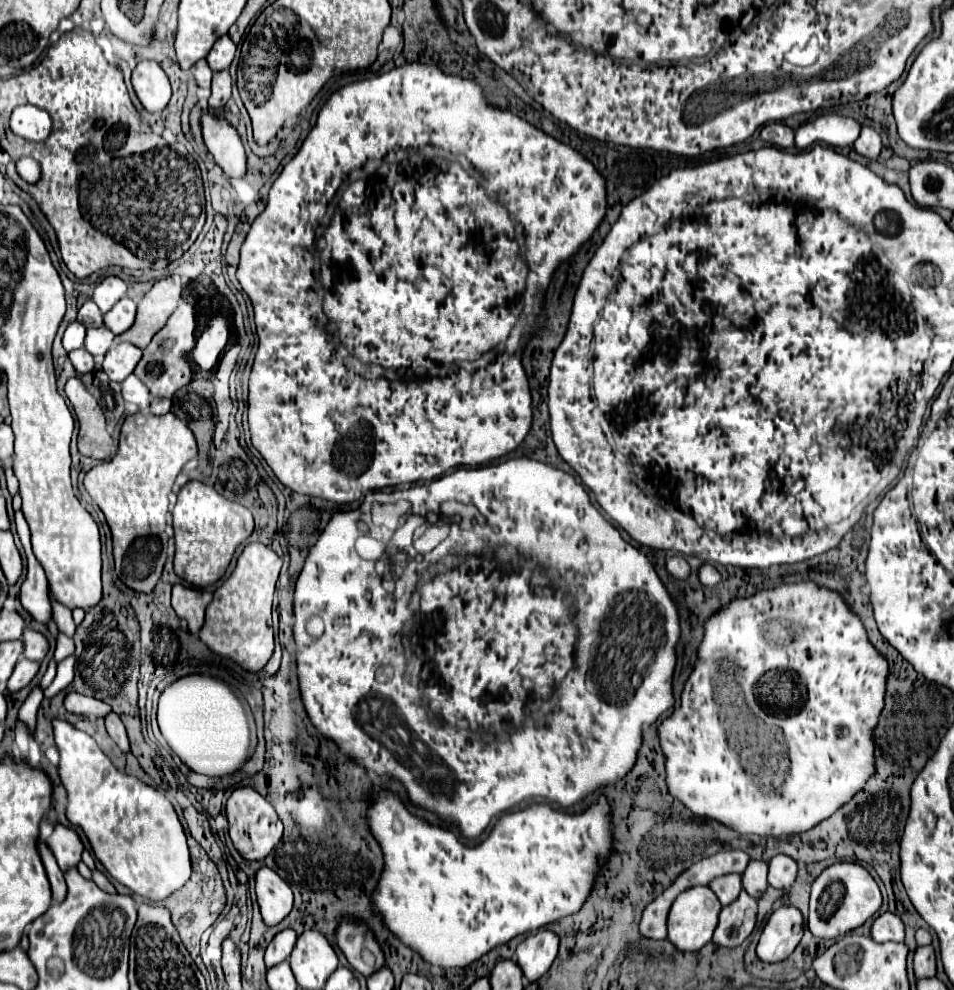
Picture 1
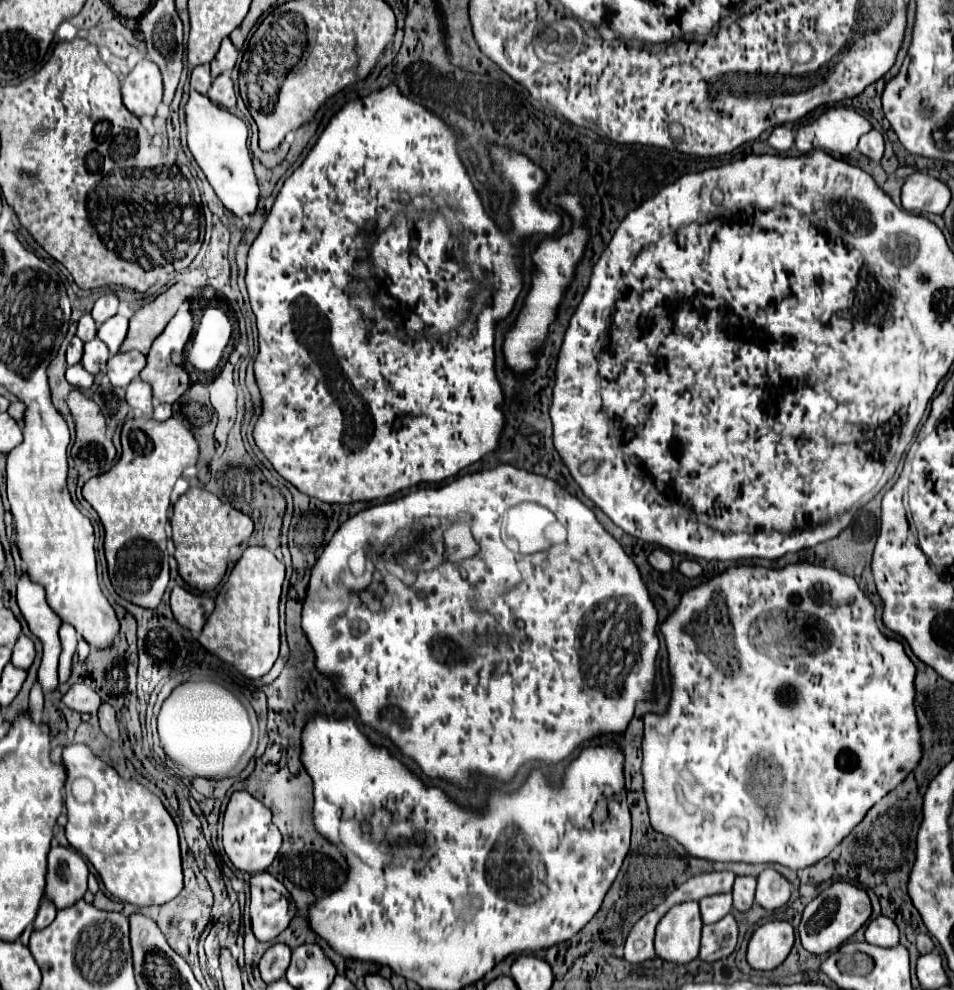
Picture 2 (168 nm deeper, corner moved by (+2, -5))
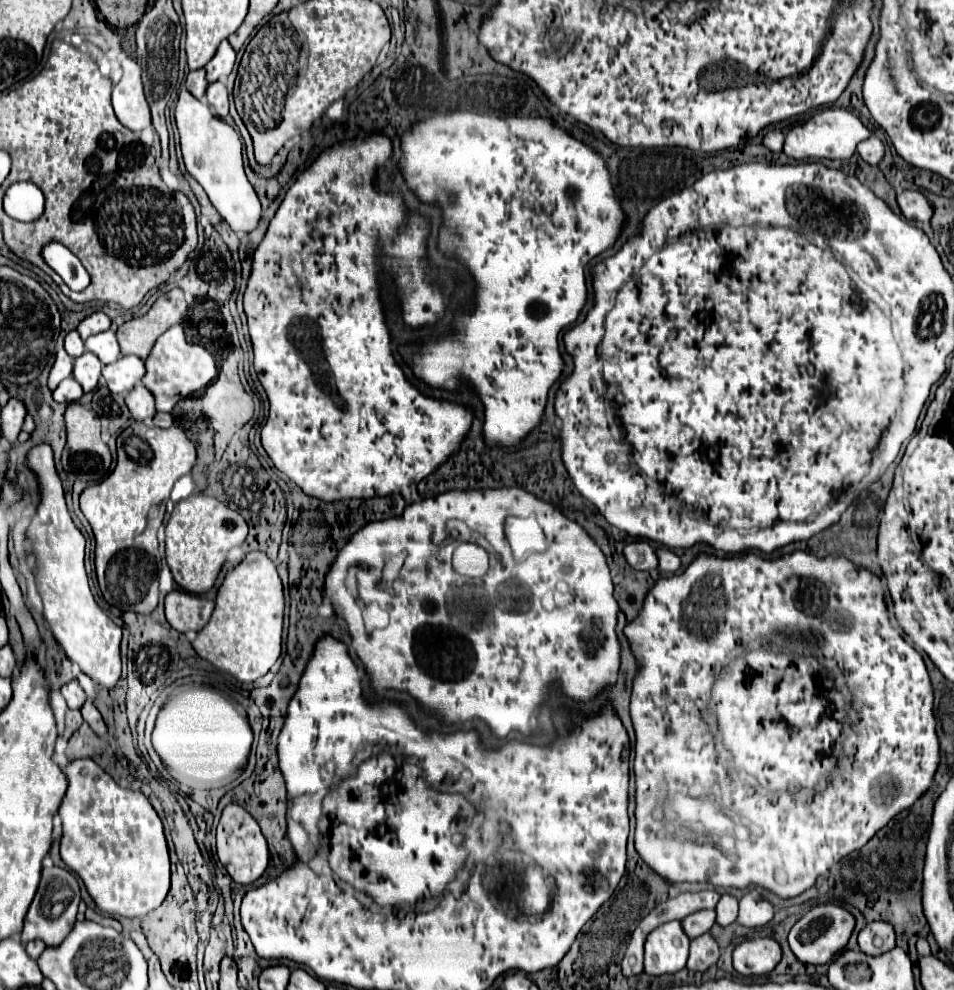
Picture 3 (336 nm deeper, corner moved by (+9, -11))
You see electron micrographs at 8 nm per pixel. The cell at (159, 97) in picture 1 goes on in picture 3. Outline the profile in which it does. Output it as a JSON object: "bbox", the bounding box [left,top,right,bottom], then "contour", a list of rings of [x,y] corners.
{"bbox":[112,60,150,132],"contour":[[[132,60],[124,64],[124,76],[112,88],[112,106],[116,118],[128,130],[140,132],[150,126],[150,108],[142,90],[140,66]]]}

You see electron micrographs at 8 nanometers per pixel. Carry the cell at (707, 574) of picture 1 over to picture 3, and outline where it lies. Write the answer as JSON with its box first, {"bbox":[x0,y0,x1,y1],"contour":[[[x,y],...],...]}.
{"bbox":[656,548,680,572],"contour":[[[656,548],[656,556],[658,556],[658,568],[664,572],[678,572],[680,570],[680,558],[668,550],[668,548]]]}

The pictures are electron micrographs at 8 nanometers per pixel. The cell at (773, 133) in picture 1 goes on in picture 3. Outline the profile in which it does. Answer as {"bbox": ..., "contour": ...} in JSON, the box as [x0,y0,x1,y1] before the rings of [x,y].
{"bbox":[764,128,784,152],"contour":[[[770,128],[764,134],[764,146],[768,146],[772,152],[782,152],[782,144],[784,144],[784,134],[776,128]]]}

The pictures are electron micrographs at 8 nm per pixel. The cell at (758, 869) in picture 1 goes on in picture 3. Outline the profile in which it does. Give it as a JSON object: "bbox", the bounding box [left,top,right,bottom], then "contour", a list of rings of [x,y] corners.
{"bbox":[716,894,738,926],"contour":[[[724,894],[716,906],[716,924],[728,926],[738,918],[738,900],[734,896]]]}

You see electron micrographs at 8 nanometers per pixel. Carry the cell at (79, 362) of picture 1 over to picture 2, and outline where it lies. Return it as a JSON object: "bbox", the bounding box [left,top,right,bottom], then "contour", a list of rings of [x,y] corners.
{"bbox":[67,362,93,390],"contour":[[[81,362],[67,368],[67,380],[69,380],[69,384],[73,384],[81,390],[87,390],[93,384],[93,376],[83,368]]]}

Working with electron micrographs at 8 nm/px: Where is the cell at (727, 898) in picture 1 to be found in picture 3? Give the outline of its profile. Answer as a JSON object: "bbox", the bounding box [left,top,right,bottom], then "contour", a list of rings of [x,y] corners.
{"bbox":[680,910,716,940],"contour":[[[700,910],[700,912],[696,912],[696,914],[686,916],[680,924],[682,924],[684,934],[686,934],[690,940],[694,940],[694,938],[706,934],[706,932],[714,926],[714,922],[716,922],[716,912],[714,912],[714,910]]]}

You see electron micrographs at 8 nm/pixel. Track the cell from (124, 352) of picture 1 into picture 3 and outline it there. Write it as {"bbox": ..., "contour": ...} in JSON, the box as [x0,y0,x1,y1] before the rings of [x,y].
{"bbox":[102,356,146,394],"contour":[[[120,356],[114,364],[102,368],[108,390],[116,394],[128,394],[146,374],[144,362],[138,356]]]}

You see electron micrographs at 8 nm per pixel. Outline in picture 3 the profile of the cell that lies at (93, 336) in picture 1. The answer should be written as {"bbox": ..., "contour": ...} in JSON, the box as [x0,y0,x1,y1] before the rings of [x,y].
{"bbox":[74,352,102,392],"contour":[[[84,352],[82,356],[78,356],[74,360],[74,380],[82,386],[84,392],[90,392],[96,388],[98,384],[98,378],[100,378],[100,370],[102,370],[102,364],[100,360],[94,356],[94,354],[88,354]]]}

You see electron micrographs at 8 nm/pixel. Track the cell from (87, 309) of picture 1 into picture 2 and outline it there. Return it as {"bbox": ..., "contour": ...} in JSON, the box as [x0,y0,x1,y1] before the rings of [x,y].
{"bbox":[77,314,97,342],"contour":[[[85,314],[81,320],[79,320],[79,326],[77,326],[77,336],[83,340],[83,342],[89,342],[97,336],[97,324],[93,322],[91,314]]]}

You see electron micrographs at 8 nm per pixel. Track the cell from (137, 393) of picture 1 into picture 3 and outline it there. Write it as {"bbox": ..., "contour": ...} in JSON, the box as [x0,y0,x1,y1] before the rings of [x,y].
{"bbox":[126,384,156,424],"contour":[[[138,384],[138,386],[134,386],[134,388],[128,392],[126,404],[128,404],[130,412],[132,412],[132,418],[138,420],[138,422],[150,424],[150,420],[152,420],[154,414],[156,414],[154,396],[152,396],[152,392],[150,392],[144,384]]]}

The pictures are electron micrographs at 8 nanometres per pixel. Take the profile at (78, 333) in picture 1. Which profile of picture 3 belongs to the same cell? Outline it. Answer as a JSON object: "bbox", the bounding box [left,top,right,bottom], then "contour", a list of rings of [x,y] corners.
{"bbox":[48,350,72,390],"contour":[[[58,350],[56,354],[56,360],[54,360],[54,366],[50,370],[50,376],[48,376],[48,388],[50,390],[56,390],[56,386],[68,378],[72,374],[72,358],[66,354],[66,350]]]}

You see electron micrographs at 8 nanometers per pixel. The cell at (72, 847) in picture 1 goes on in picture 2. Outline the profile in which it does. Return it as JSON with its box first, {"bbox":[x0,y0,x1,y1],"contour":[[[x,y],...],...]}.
{"bbox":[45,848,87,910],"contour":[[[51,848],[47,866],[45,898],[53,900],[57,910],[75,904],[87,890],[87,864],[71,848]]]}

